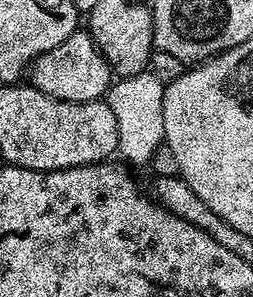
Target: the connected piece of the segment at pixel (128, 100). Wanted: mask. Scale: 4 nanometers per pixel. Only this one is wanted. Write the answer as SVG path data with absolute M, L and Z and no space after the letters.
M144 71L132 77L119 77L105 94L107 106L113 115L117 115L118 152L123 153L122 160L132 166L145 164L158 151L159 145L161 149L164 144L164 88L164 82L159 81L150 71Z

